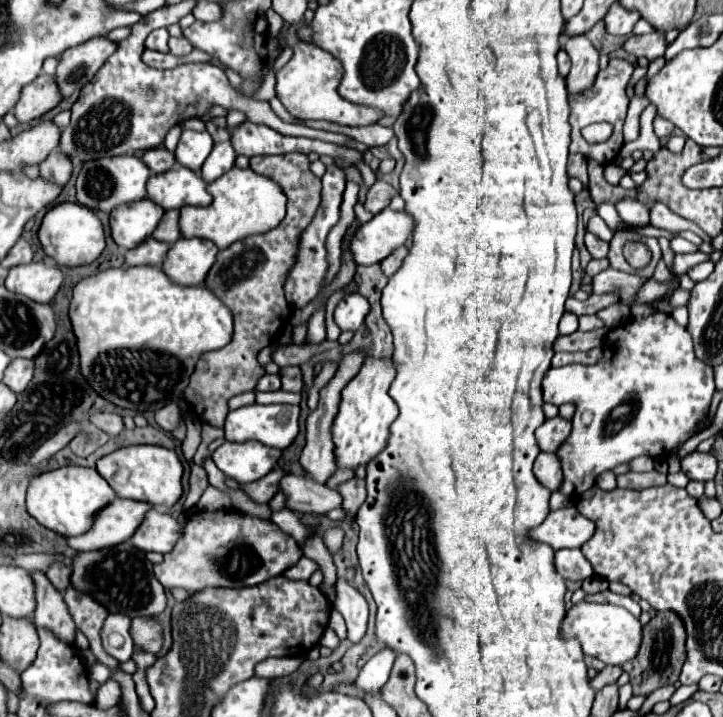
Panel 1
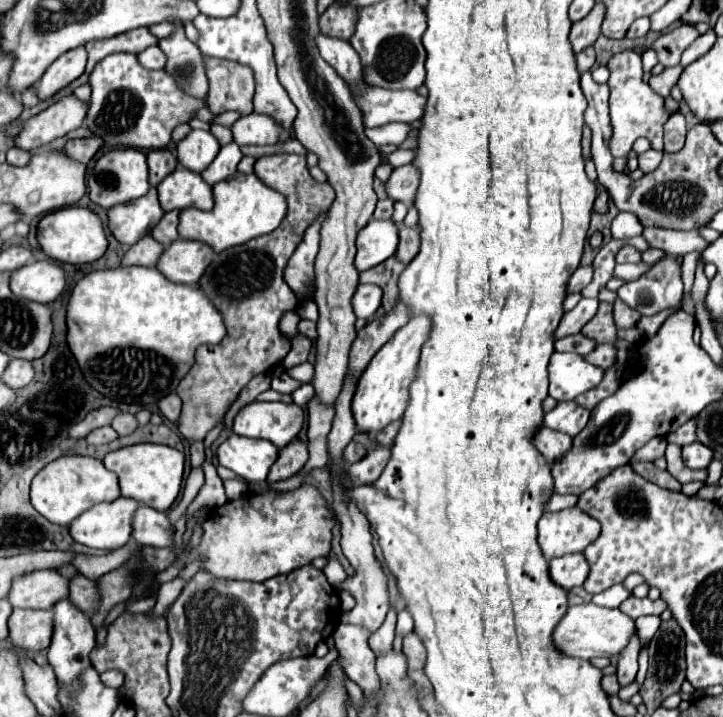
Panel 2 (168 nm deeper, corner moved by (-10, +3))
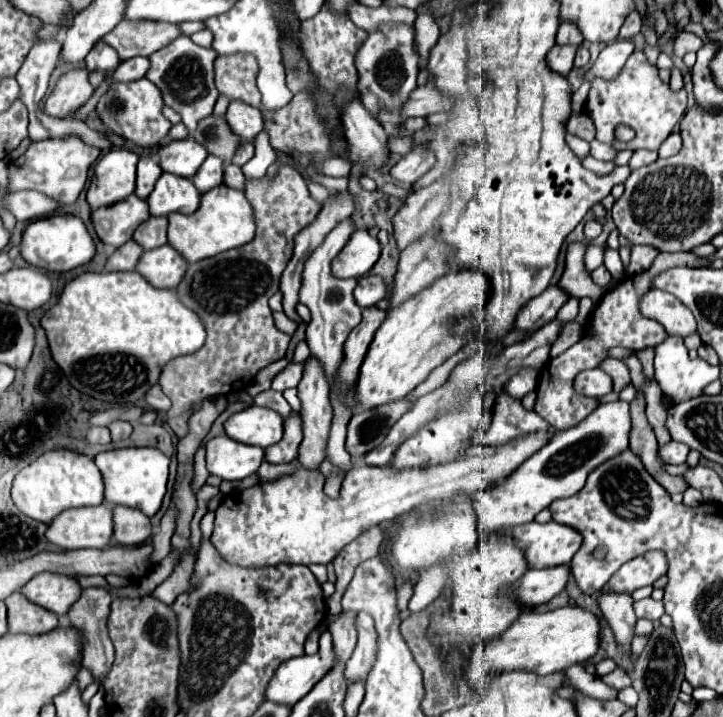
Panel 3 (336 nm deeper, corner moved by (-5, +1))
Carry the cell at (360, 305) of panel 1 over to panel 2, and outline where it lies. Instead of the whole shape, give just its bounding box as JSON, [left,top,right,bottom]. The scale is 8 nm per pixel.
[352,283,382,319]

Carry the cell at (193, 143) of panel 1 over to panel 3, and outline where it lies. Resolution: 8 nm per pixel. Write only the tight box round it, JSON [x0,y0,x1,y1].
[159,137,207,177]

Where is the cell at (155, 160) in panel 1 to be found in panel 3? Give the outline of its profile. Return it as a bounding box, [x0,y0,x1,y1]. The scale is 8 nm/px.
[135,155,163,199]

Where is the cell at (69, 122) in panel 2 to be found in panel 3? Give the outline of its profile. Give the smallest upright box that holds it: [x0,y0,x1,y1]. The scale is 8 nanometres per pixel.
[45,69,93,119]

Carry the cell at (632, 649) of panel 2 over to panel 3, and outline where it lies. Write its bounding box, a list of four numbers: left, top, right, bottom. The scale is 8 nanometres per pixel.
[599,595,635,655]

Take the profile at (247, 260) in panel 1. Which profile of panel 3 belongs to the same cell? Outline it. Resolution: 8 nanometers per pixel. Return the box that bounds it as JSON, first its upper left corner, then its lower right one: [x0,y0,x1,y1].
[159,163,323,439]

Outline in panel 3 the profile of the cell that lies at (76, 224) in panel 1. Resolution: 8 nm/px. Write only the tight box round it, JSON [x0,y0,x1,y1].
[21,215,95,271]

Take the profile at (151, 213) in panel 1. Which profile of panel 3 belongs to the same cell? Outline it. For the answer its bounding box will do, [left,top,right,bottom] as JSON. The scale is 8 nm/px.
[91,195,151,247]

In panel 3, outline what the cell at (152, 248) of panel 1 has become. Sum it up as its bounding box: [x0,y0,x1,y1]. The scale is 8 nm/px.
[105,241,143,271]

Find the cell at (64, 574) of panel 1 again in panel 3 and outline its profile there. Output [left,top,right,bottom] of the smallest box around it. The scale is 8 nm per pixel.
[67,587,115,683]

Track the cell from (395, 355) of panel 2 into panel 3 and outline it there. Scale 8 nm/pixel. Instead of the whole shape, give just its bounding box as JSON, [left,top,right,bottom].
[355,271,489,411]

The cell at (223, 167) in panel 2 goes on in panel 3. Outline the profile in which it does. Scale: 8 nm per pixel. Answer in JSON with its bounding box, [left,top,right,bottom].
[193,155,225,193]

